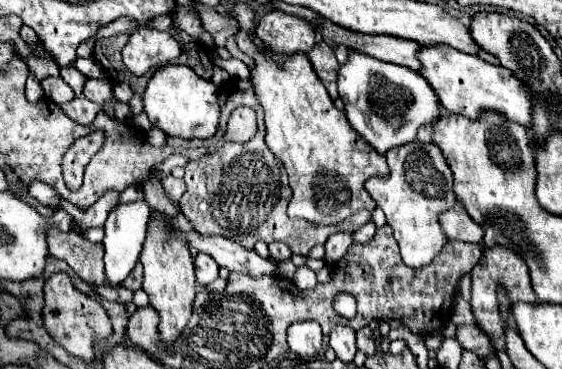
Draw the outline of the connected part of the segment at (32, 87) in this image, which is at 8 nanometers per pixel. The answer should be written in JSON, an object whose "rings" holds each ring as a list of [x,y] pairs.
{"rings":[[[31,72],[26,81],[25,95],[30,103],[37,103],[44,96],[40,83]]]}

